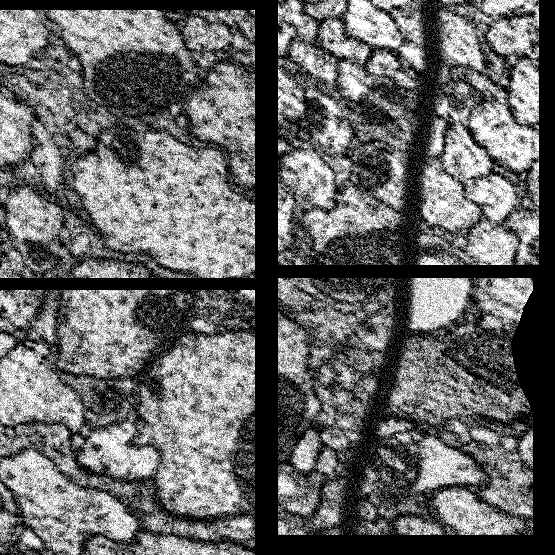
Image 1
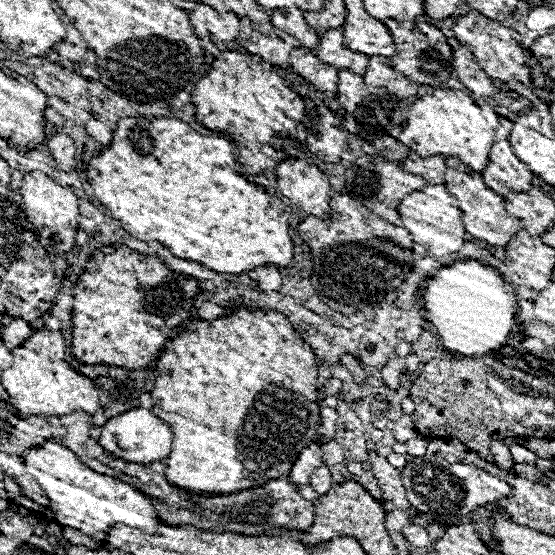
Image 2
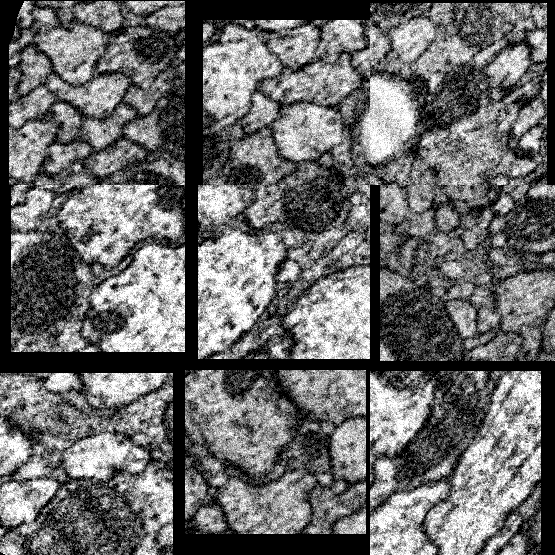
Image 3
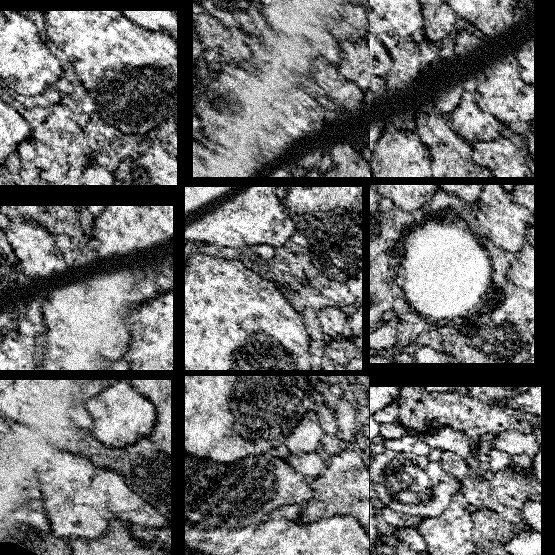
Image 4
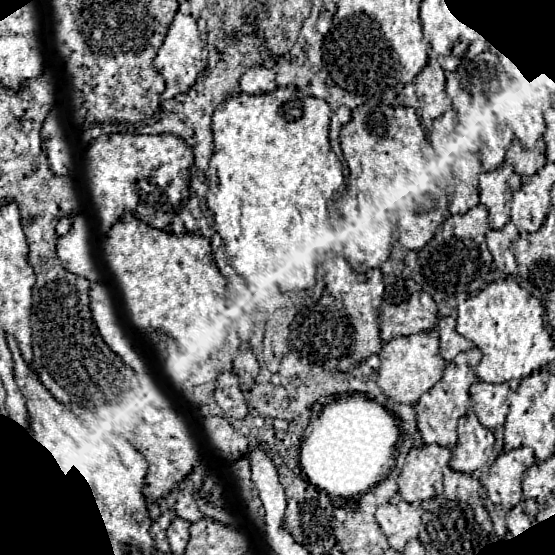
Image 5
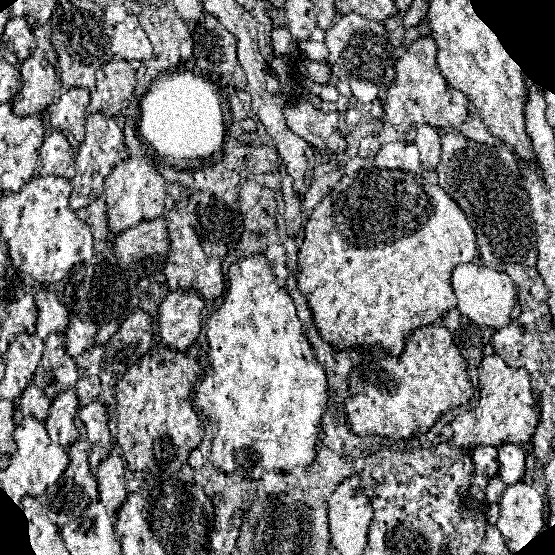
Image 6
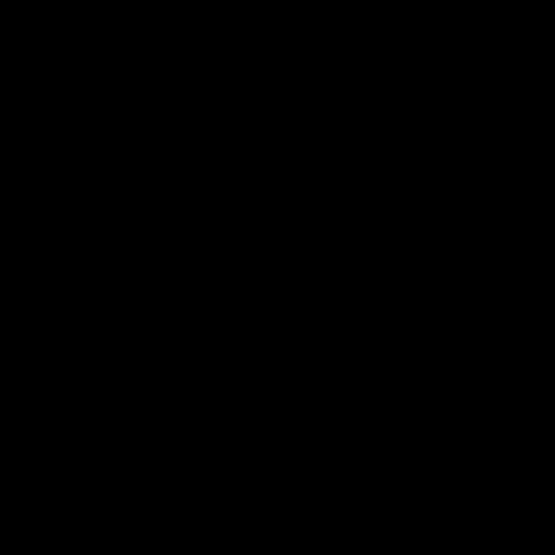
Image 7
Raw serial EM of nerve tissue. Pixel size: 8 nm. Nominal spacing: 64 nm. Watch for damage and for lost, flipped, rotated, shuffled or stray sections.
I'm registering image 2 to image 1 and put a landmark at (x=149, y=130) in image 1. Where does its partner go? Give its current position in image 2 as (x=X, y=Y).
(x=160, y=120)

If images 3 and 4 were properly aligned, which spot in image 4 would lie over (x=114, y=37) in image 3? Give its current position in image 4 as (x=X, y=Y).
(x=422, y=41)

